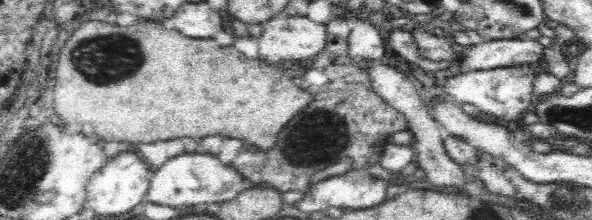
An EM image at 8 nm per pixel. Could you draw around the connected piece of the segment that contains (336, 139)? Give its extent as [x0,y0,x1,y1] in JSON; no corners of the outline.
[231,18,408,193]

